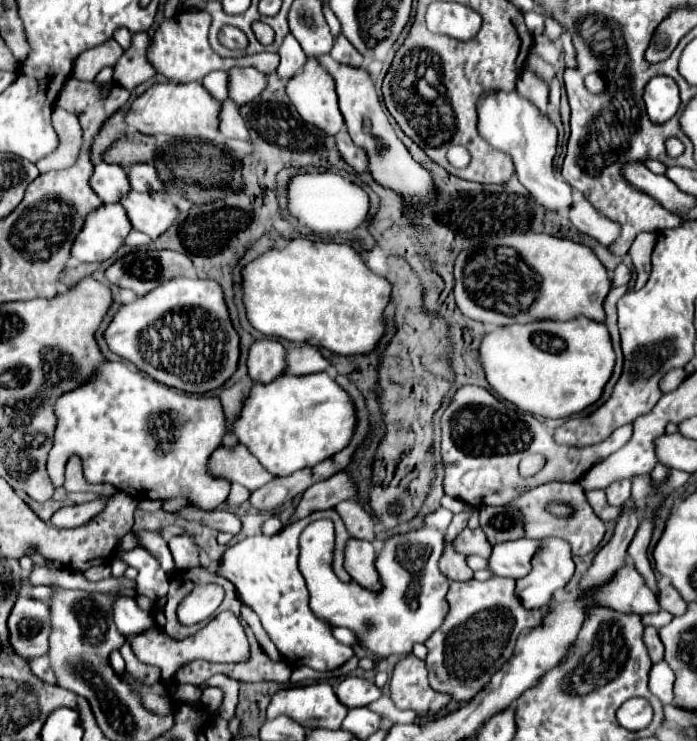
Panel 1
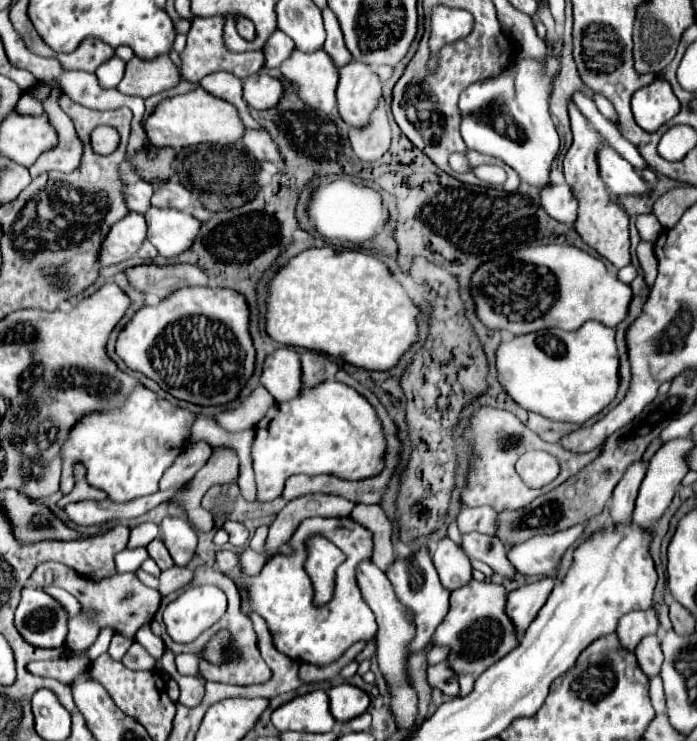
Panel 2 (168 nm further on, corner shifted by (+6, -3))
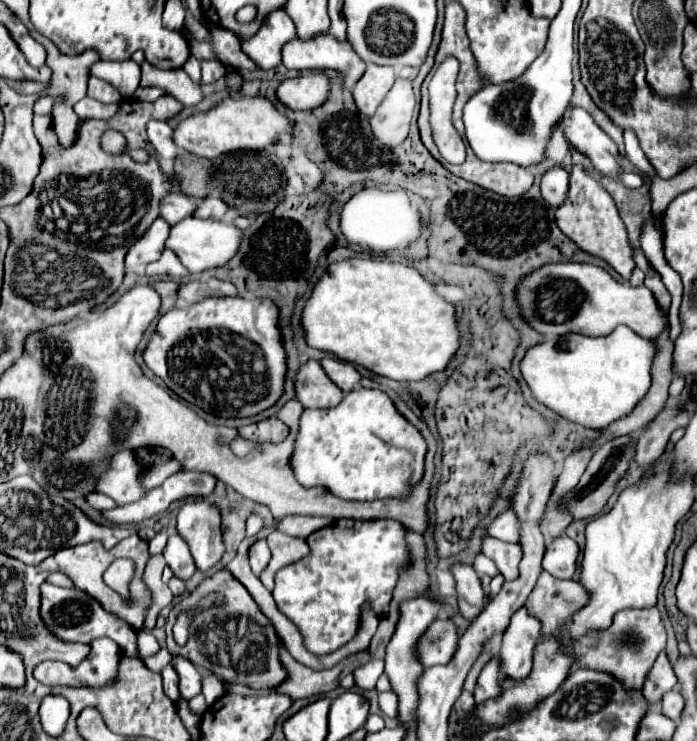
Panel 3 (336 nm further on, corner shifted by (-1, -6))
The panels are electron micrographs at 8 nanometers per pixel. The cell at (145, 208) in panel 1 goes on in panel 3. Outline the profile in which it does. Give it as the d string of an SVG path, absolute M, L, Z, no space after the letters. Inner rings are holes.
M189 218L189 222L181 222L181 226L173 226L173 230L169 234L167 248L173 248L173 252L181 260L181 264L189 272L195 274L195 272L203 272L209 268L225 266L239 252L241 238L243 238L243 232L233 224L225 224L219 220Z

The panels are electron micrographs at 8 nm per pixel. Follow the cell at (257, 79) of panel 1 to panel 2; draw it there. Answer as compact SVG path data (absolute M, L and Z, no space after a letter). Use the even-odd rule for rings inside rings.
M254 75L244 79L244 101L252 109L270 109L282 97L282 83L268 75Z

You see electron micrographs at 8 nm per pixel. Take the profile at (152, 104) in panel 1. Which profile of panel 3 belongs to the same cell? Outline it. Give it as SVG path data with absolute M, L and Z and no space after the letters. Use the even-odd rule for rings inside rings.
M253 96L253 98L223 100L221 104L217 104L217 108L183 120L177 126L173 138L179 148L195 156L213 160L221 154L235 150L263 150L279 142L281 134L291 134L291 132L293 132L293 122L285 114L281 114L271 100L267 100L265 96Z

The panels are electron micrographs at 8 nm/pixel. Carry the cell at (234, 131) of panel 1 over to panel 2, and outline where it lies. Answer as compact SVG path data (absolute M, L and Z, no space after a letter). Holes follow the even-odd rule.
M246 129L240 141L250 155L256 155L256 159L266 159L272 163L284 161L278 149L274 147L272 139L260 129Z

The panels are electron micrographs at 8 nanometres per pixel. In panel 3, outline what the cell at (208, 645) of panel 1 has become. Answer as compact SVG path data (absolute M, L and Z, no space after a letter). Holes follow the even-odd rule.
M201 670L201 674L203 674L203 696L207 700L207 706L211 706L217 698L221 698L223 684L209 670Z

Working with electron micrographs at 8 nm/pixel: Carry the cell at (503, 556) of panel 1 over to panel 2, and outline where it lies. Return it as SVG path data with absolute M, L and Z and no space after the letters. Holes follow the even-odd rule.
M574 525L554 535L538 535L514 547L508 547L506 557L520 575L548 575L560 565L562 553L582 535L584 525Z

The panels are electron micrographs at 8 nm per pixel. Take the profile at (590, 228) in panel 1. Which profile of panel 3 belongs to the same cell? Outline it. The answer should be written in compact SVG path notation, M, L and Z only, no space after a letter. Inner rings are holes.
M549 168L541 178L541 194L553 206L561 206L565 202L569 190L569 172L563 168Z

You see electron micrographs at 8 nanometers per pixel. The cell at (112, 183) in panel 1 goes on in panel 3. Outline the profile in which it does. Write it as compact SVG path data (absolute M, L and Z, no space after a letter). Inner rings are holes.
M169 194L161 200L161 216L171 224L179 224L181 220L193 216L197 210L197 200L185 194Z

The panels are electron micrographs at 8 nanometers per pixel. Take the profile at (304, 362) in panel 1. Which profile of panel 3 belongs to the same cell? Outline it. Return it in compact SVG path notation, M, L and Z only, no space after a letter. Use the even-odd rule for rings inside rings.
M323 358L321 360L321 366L329 374L329 378L337 386L341 386L343 392L353 390L359 384L359 380L361 380L361 374L355 370L355 366L349 364L349 362L345 362L345 360L339 360L339 358Z

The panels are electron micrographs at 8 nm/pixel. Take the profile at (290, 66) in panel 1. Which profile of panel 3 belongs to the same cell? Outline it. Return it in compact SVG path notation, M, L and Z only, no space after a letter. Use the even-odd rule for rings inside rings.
M279 8L263 20L259 32L251 38L239 38L239 42L243 54L247 54L259 68L269 70L281 64L281 46L295 36L295 26L289 14L285 8Z

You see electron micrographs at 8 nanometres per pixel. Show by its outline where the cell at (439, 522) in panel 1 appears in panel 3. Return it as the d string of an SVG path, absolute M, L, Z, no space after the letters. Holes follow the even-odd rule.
M479 554L479 556L475 558L473 568L475 568L475 570L479 570L479 572L483 572L483 574L487 574L487 576L497 576L497 574L499 574L497 566L495 566L489 558L485 558L483 554Z

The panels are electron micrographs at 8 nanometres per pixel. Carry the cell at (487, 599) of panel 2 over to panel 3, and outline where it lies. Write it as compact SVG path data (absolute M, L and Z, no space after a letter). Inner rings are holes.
M493 658L481 672L479 680L477 680L477 688L475 688L475 702L483 704L491 698L501 696L501 684L499 684L499 676L501 676L501 668L499 668L499 660Z

